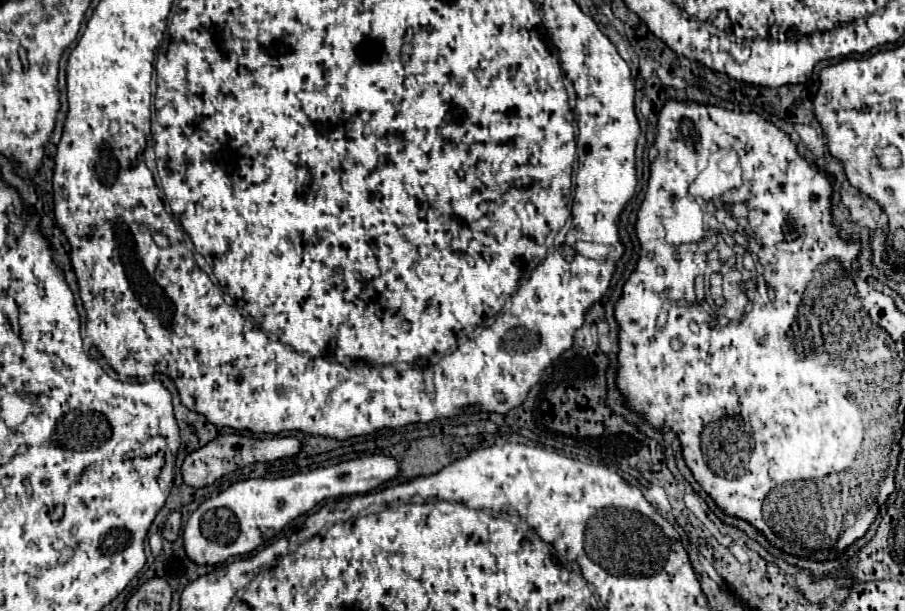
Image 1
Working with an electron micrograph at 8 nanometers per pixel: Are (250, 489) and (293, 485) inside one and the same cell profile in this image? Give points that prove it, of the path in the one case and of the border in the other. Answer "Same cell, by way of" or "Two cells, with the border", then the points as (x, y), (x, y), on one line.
Same cell, by way of (251, 498)

